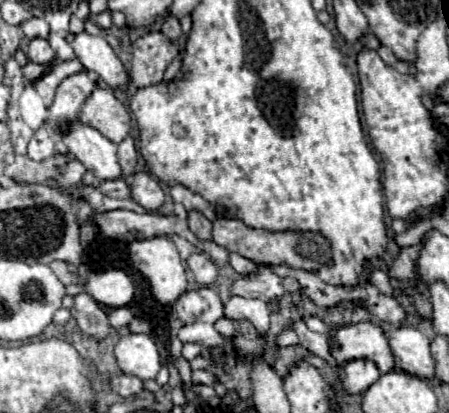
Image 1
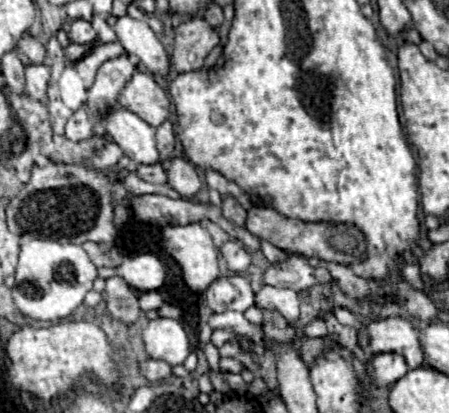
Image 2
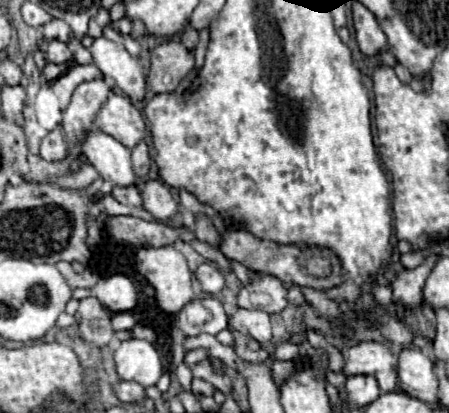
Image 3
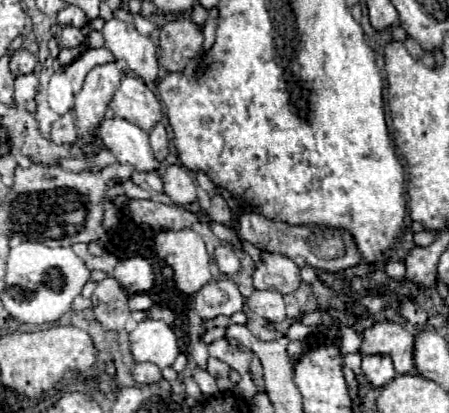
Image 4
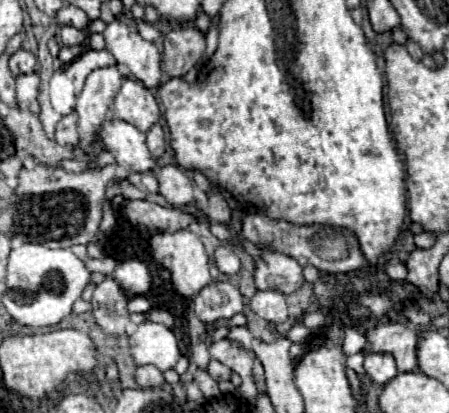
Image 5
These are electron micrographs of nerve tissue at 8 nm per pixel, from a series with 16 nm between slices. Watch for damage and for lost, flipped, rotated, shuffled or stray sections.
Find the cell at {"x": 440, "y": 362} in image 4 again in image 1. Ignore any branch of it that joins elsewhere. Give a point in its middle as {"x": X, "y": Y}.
{"x": 410, "y": 350}

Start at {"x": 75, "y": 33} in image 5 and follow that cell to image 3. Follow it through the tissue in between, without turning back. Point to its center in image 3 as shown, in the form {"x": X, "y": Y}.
{"x": 57, "y": 53}

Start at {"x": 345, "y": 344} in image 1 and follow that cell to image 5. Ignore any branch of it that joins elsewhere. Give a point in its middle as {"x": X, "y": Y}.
{"x": 401, "y": 341}

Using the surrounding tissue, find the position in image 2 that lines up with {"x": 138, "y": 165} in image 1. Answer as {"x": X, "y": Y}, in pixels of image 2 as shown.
{"x": 175, "y": 150}

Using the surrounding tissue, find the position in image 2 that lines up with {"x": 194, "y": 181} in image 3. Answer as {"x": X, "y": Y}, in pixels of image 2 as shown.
{"x": 219, "y": 159}

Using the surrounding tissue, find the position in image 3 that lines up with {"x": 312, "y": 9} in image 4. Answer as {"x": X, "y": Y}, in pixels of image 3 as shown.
{"x": 300, "y": 29}

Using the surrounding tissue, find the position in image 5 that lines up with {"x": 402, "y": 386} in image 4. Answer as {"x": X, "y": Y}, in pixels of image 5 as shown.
{"x": 404, "y": 384}

